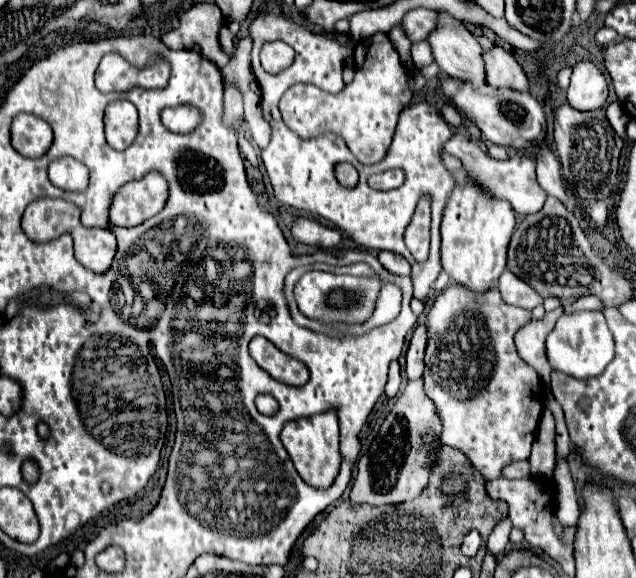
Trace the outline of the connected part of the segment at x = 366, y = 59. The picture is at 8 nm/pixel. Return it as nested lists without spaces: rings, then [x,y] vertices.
[[[374,34],[360,42],[354,50],[354,60],[354,82],[348,84],[340,94],[331,95],[312,84],[299,83],[284,92],[280,100],[280,112],[286,126],[301,138],[312,138],[326,130],[336,132],[346,140],[352,154],[362,164],[378,164],[384,160],[390,148],[400,112],[412,100],[408,72],[386,34]]]

